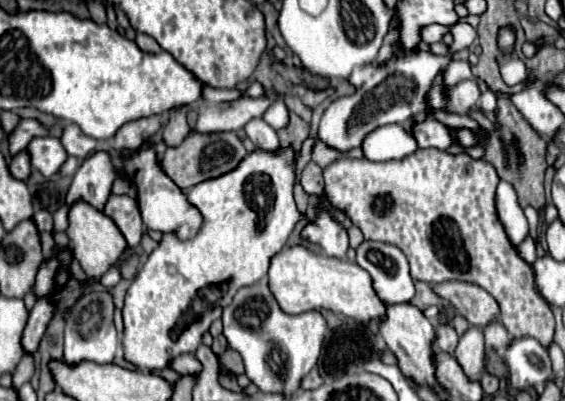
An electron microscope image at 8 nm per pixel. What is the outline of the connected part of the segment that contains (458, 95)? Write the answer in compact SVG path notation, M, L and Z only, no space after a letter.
M443 72L437 75L433 81L433 87L425 95L425 111L415 115L411 123L405 125L405 131L413 131L413 123L421 123L427 117L431 117L431 111L447 111L447 113L457 113L457 115L467 115L475 103L479 101L479 85L475 79L465 79L453 87L447 87L443 83Z

